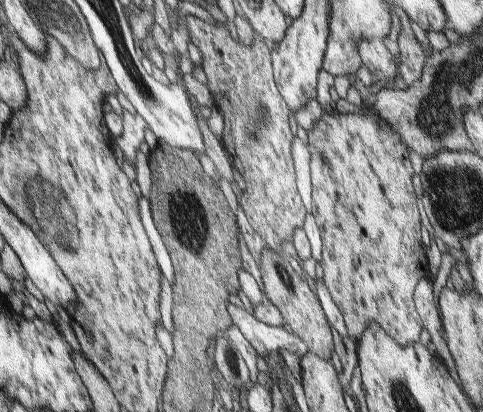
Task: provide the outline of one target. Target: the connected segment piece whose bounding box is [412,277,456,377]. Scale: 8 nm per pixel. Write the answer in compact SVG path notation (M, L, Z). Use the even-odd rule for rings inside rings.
M428 277L421 278L416 283L415 292L412 293L412 302L421 320L422 328L427 330L427 334L429 334L431 344L435 347L437 355L441 356L445 365L448 366L449 373L452 373L452 376L455 377L454 365L446 348L437 300L433 296L433 288L431 285L432 282Z

